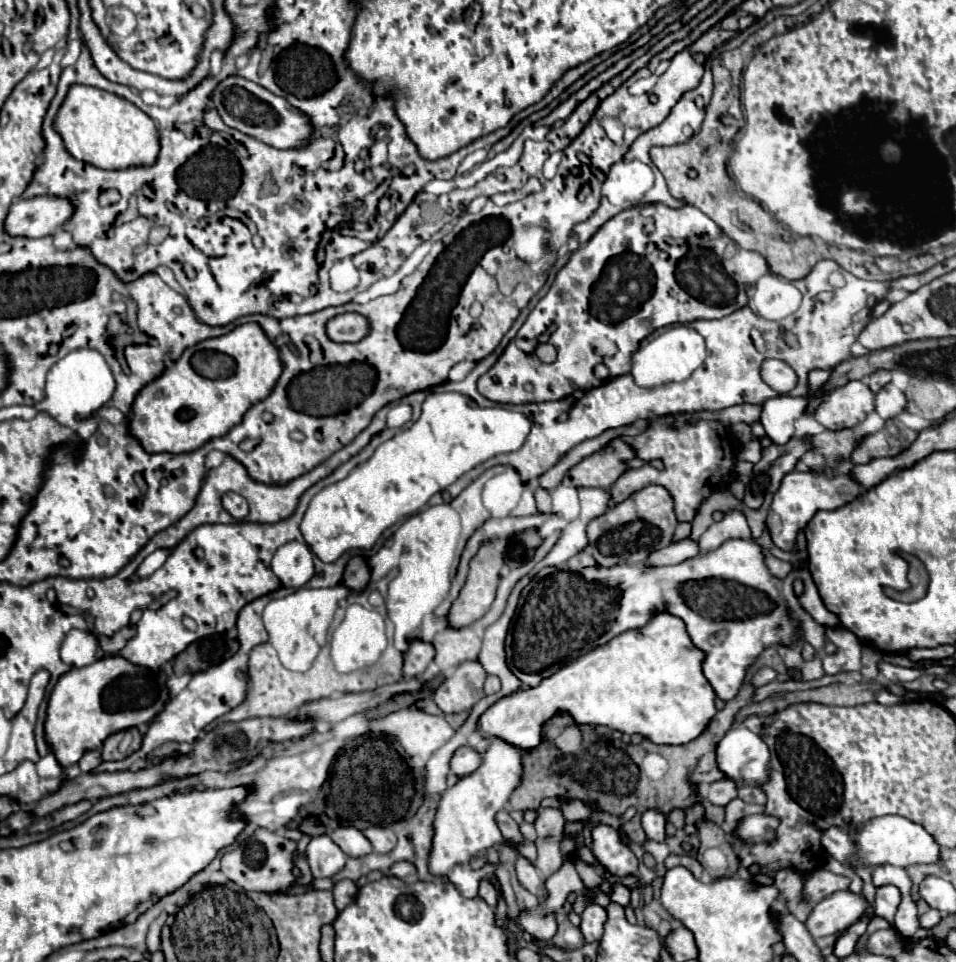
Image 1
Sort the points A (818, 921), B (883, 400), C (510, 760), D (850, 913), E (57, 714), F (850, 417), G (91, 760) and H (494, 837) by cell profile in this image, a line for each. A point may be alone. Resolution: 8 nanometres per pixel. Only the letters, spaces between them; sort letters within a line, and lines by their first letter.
A D
B
C H
E
F
G

